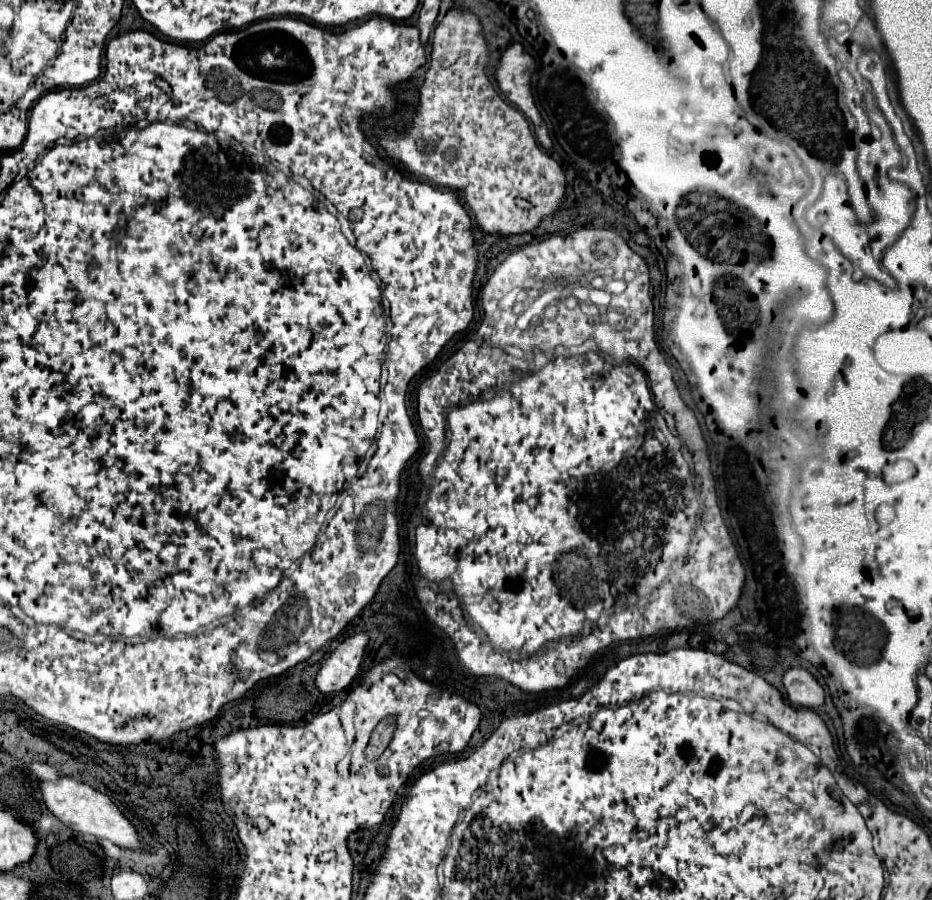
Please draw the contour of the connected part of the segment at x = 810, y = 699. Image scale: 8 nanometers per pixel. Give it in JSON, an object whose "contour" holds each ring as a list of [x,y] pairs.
{"contour":[[[789,668],[783,674],[783,696],[791,706],[797,708],[819,708],[823,706],[823,688],[805,668]]]}

